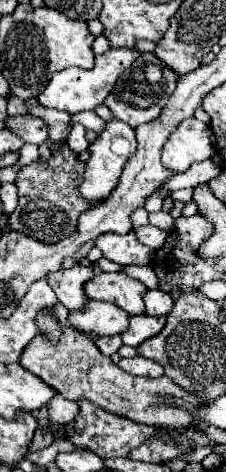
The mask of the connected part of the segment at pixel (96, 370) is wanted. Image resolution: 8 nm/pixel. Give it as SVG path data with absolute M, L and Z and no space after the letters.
M59 325L59 327L61 327L61 337L57 343L51 343L45 333L39 333L25 347L25 351L19 357L19 363L25 369L29 369L31 373L35 373L37 377L41 377L47 385L51 385L65 399L71 399L71 401L87 399L109 413L123 415L135 423L145 423L145 425L155 425L155 427L165 425L171 429L183 429L189 425L203 425L201 421L189 417L189 413L185 409L175 409L171 405L157 401L157 393L169 393L169 395L177 395L185 401L199 403L197 397L193 397L185 389L177 387L165 375L161 379L151 379L151 377L145 379L145 377L129 375L121 367L117 367L109 357L105 357L97 349L93 339L89 339L87 335L75 331L67 325Z

